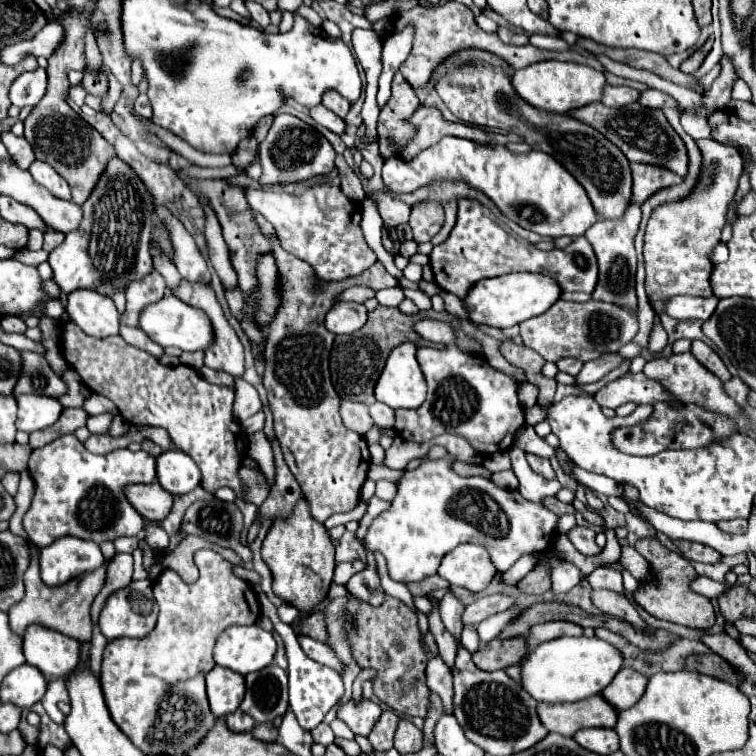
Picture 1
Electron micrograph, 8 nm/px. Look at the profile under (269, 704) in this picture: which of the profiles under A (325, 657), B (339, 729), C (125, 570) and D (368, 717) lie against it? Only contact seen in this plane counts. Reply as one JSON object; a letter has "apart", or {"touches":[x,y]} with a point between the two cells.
{"A":"apart","B":"apart","C":"apart","D":"apart"}

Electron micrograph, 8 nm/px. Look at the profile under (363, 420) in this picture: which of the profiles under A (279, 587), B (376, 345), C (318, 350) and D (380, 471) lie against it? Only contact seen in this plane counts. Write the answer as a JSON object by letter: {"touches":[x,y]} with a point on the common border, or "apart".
{"A":"apart","B":{"touches":[355,401]},"C":{"touches":[345,424]},"D":"apart"}

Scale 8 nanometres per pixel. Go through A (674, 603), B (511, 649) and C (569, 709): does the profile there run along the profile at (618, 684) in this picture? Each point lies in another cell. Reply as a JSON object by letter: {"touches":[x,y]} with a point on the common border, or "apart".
{"A":"apart","B":"apart","C":{"touches":[608,702]}}

